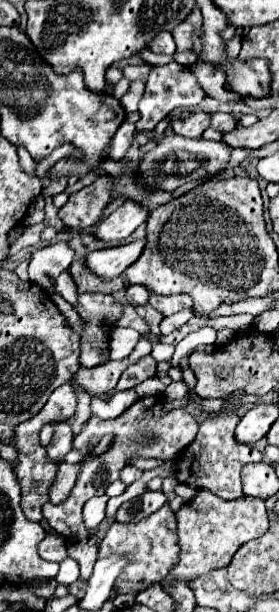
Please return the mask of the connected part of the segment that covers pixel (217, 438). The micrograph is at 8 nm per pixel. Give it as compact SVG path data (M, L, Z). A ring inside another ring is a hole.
M224 414L224 416L216 416L216 418L206 418L200 422L198 434L196 438L186 446L186 450L176 458L176 462L172 464L172 468L166 468L164 464L148 470L142 474L142 478L138 478L136 482L132 482L124 494L110 498L108 508L106 508L106 516L114 518L116 510L122 506L122 502L132 500L136 496L140 496L146 490L146 482L154 476L160 478L176 478L180 484L186 484L190 488L196 490L210 490L212 494L216 494L222 500L236 500L242 498L242 482L240 482L240 470L248 464L248 462L260 462L262 460L262 452L252 448L252 446L238 446L238 442L234 442L234 426L238 424L238 414Z

